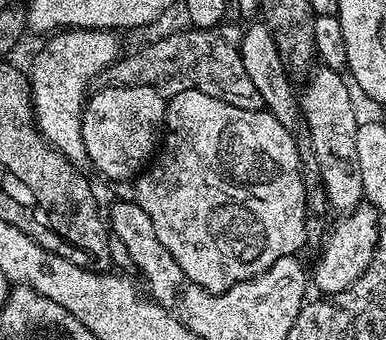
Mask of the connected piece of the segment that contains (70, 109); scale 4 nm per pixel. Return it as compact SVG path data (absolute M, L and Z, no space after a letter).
M112 29L60 31L49 38L51 40L36 54L29 67L35 125L44 140L78 168L90 163L83 134L83 106L96 75L118 60L122 53L118 36Z

